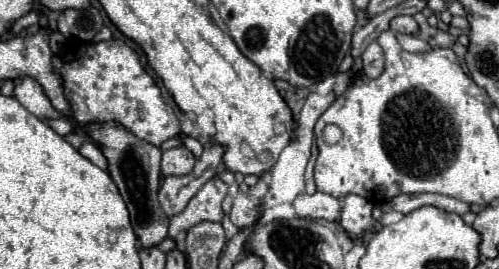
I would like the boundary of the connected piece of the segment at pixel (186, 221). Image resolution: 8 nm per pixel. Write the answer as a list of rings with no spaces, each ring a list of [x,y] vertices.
[[[211,178],[201,190],[191,198],[187,208],[171,218],[169,226],[169,236],[177,242],[177,248],[183,252],[185,250],[185,232],[191,228],[191,224],[199,224],[203,220],[211,222],[221,222],[223,220],[223,210],[221,202],[227,194],[227,184],[221,182],[219,178]]]

